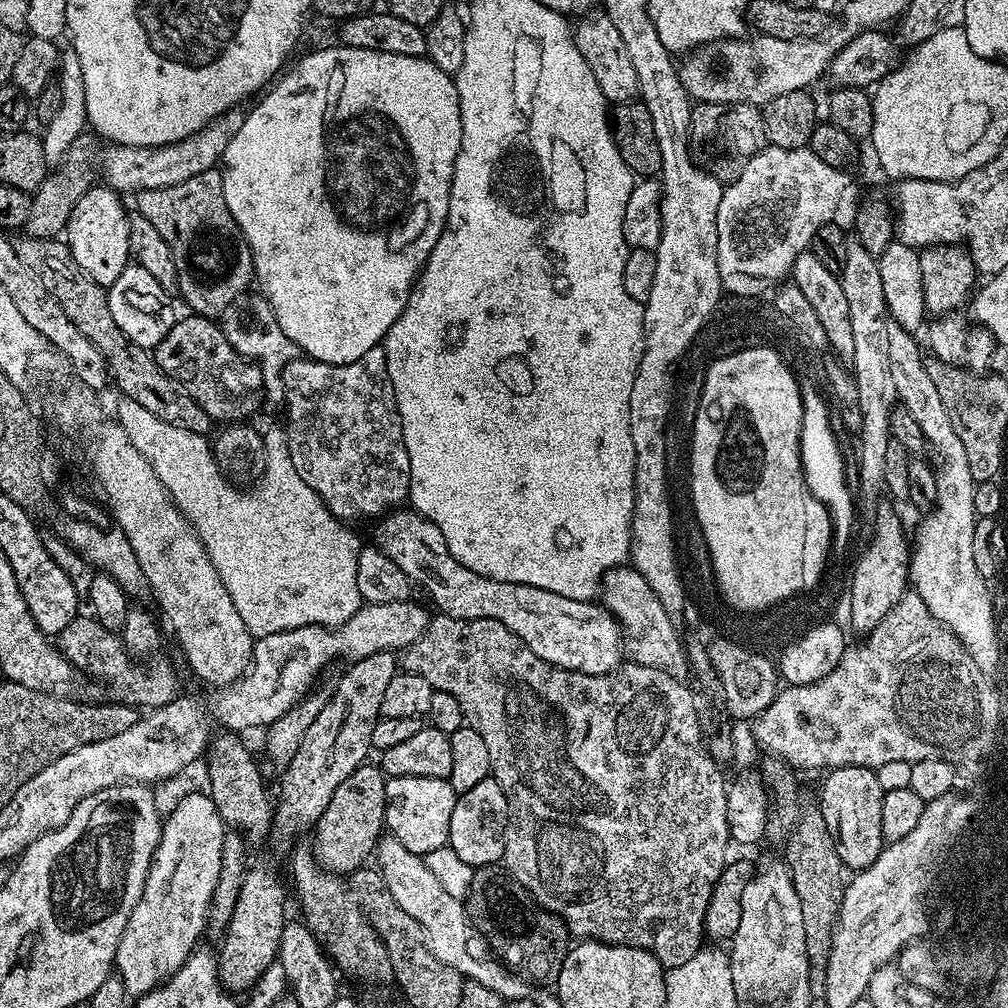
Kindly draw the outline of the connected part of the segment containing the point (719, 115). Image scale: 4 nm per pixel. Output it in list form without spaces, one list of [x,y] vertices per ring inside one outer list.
[[[702,104],[692,110],[690,144],[708,173],[721,182],[731,182],[742,174],[746,162],[768,144],[764,113],[754,104]]]

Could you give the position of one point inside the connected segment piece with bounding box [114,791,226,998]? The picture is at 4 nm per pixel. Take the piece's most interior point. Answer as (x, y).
(173, 912)

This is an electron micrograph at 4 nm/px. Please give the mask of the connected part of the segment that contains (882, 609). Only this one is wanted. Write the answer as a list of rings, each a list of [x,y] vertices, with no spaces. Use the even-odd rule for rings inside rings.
[[[880,502],[875,505],[876,521],[872,524],[872,541],[868,549],[861,556],[852,572],[851,586],[846,592],[848,612],[852,615],[852,628],[859,634],[872,632],[898,606],[904,593],[909,591],[910,577],[908,566],[910,563],[910,540],[904,537],[904,524],[900,516],[891,508],[891,503]]]

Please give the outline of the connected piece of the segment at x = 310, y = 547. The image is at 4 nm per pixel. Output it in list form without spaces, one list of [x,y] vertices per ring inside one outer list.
[[[127,394],[119,398],[115,419],[122,430],[126,430],[130,442],[134,442],[134,446],[150,462],[154,474],[158,474],[162,486],[172,497],[173,504],[188,519],[192,531],[203,542],[214,570],[218,570],[218,578],[222,578],[222,586],[226,586],[226,594],[230,594],[230,602],[234,602],[238,615],[242,622],[246,622],[246,630],[253,638],[311,624],[319,628],[336,628],[354,618],[362,603],[358,594],[361,541],[356,541],[355,534],[348,529],[351,527],[337,520],[319,494],[302,482],[302,474],[294,470],[288,434],[283,427],[263,433],[264,475],[251,490],[241,490],[225,477],[216,464],[214,448],[207,435],[168,425]]]

